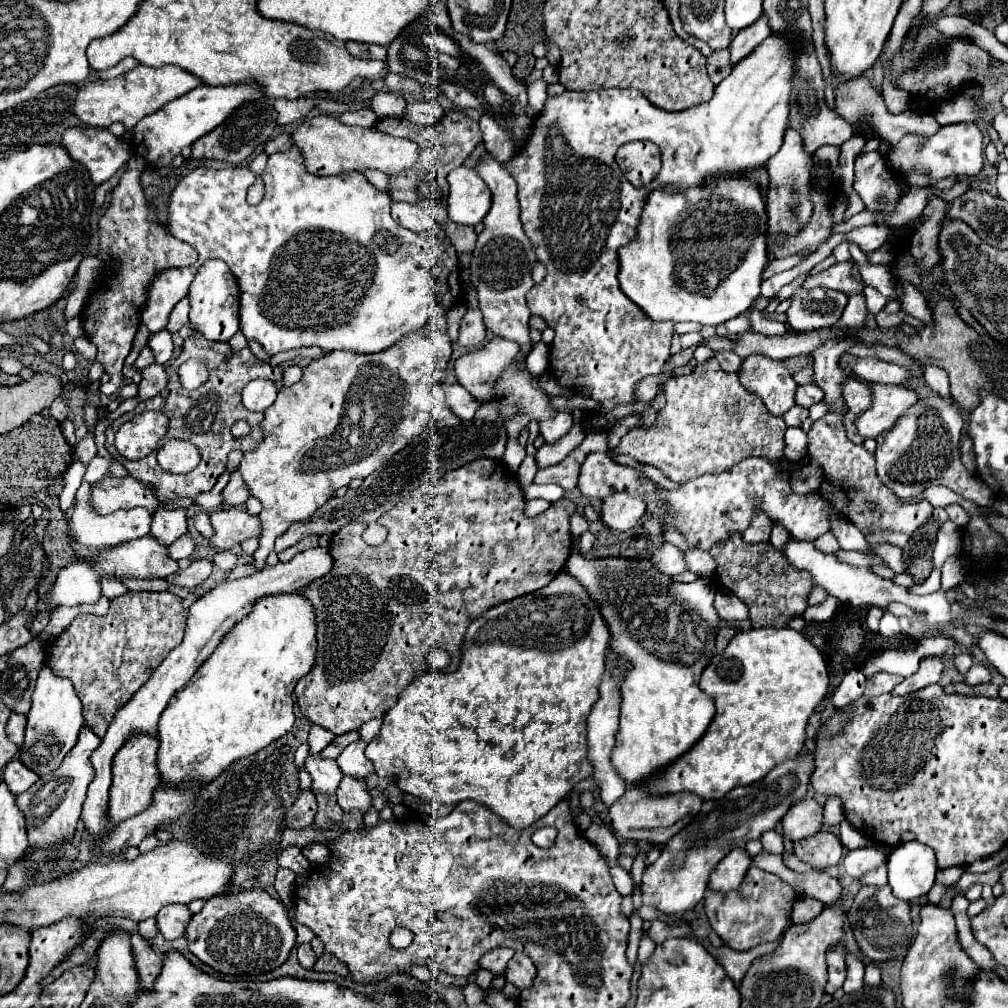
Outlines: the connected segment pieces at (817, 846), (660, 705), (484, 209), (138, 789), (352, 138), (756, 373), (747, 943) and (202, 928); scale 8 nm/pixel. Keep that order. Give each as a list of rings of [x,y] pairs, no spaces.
[[[816,833],[794,843],[794,855],[806,865],[822,871],[826,867],[838,865],[842,857],[842,843],[834,833]]]
[[[570,555],[566,569],[586,593],[600,605],[604,621],[608,621],[612,653],[618,659],[626,659],[630,667],[622,673],[618,683],[620,693],[620,727],[616,733],[614,747],[614,767],[622,773],[626,785],[642,781],[656,769],[678,759],[692,743],[696,743],[706,727],[710,725],[716,709],[714,701],[698,687],[700,675],[714,655],[716,635],[718,635],[718,613],[712,607],[682,607],[682,601],[670,593],[670,577],[660,573],[658,567],[648,557],[584,557]]]
[[[458,167],[448,175],[448,217],[460,225],[478,225],[492,207],[492,193],[474,169]]]
[[[134,733],[128,737],[128,741],[118,749],[118,753],[112,759],[112,787],[110,787],[110,819],[124,821],[128,817],[134,817],[142,813],[150,801],[152,793],[158,785],[158,769],[156,769],[156,749],[158,741],[156,737],[150,737],[148,733]]]
[[[318,115],[304,121],[292,133],[294,145],[298,145],[306,159],[306,169],[314,175],[342,175],[348,171],[376,169],[386,175],[400,175],[412,169],[418,161],[418,145],[408,139],[398,139],[376,129],[348,127],[330,115]]]
[[[750,355],[742,361],[736,371],[742,387],[748,393],[758,395],[770,415],[782,417],[794,403],[796,381],[788,371],[786,363],[780,359],[770,359],[766,355]]]
[[[752,865],[738,889],[728,893],[708,889],[704,895],[704,909],[712,929],[724,943],[736,951],[746,951],[762,941],[774,941],[782,935],[786,929],[788,909],[792,907],[794,899],[796,893],[790,885],[786,885],[780,877]]]
[[[248,889],[210,897],[202,911],[186,925],[188,949],[206,965],[226,975],[268,973],[286,961],[296,943],[296,933],[288,919],[286,907],[266,891]]]

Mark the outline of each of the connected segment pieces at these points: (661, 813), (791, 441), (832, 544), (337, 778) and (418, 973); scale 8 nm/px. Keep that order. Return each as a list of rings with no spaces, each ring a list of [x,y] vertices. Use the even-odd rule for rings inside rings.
[[[628,789],[622,797],[622,801],[618,801],[618,805],[614,805],[614,809],[610,809],[610,823],[612,829],[630,841],[648,841],[648,843],[668,843],[676,833],[680,833],[700,811],[702,807],[702,797],[694,795],[694,793],[680,793],[680,795],[670,795],[670,797],[646,797],[646,793],[638,793],[638,789]]]
[[[786,429],[786,451],[784,455],[790,457],[790,461],[802,457],[806,451],[806,433],[802,429]]]
[[[828,531],[828,533],[824,533],[824,535],[820,535],[816,541],[814,541],[814,547],[818,549],[818,551],[822,551],[822,553],[826,553],[826,555],[830,555],[830,553],[836,553],[838,551],[838,541],[836,541],[836,537]]]
[[[318,755],[306,757],[306,769],[312,777],[312,793],[314,795],[336,795],[336,789],[342,781],[342,771],[334,759],[320,759]]]
[[[414,965],[410,973],[412,973],[416,979],[424,981],[424,983],[428,983],[428,981],[432,981],[432,979],[436,977],[436,975],[434,975],[434,971],[432,971],[430,967],[426,967],[426,965]]]

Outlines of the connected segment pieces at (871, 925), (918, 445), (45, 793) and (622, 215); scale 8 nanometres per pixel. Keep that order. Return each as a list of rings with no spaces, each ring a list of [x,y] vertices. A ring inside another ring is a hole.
[[[874,885],[862,887],[860,893],[850,903],[850,913],[846,917],[848,917],[848,923],[854,931],[860,953],[866,955],[870,961],[886,963],[886,961],[900,961],[906,957],[906,953],[914,941],[912,905],[908,901],[896,899],[892,895],[890,885],[886,885],[886,887],[874,887]]]
[[[926,397],[918,405],[906,411],[902,419],[886,433],[876,437],[876,469],[884,485],[888,485],[898,497],[916,497],[924,493],[930,485],[946,485],[964,499],[980,507],[990,507],[994,503],[994,493],[982,479],[972,477],[960,461],[960,433],[964,419],[954,407],[952,397]]]
[[[84,725],[80,729],[78,743],[64,757],[62,765],[50,771],[48,775],[42,775],[36,781],[36,785],[32,785],[26,793],[16,797],[16,805],[26,815],[28,839],[32,847],[46,847],[50,843],[64,841],[66,837],[70,837],[70,833],[74,833],[76,821],[80,819],[82,801],[86,797],[86,789],[90,781],[94,779],[94,767],[90,763],[90,755],[94,753],[98,745],[100,745],[100,739],[96,737],[96,733],[88,725]]]
[[[770,33],[762,45],[758,45],[754,49],[754,53],[750,53],[748,57],[744,57],[742,61],[738,61],[734,67],[732,67],[732,73],[720,83],[716,85],[714,89],[714,97],[708,101],[708,103],[702,103],[698,107],[690,107],[690,109],[684,109],[684,111],[662,111],[654,105],[650,105],[650,101],[646,97],[642,97],[642,93],[638,93],[636,89],[602,89],[602,91],[564,91],[562,95],[558,97],[548,97],[544,109],[540,111],[540,115],[536,117],[534,121],[534,131],[532,131],[532,137],[530,141],[526,143],[524,149],[520,149],[516,153],[516,157],[510,161],[510,163],[504,163],[504,167],[512,173],[512,177],[518,181],[518,201],[520,201],[520,209],[522,209],[522,225],[524,225],[524,233],[528,235],[528,239],[532,241],[534,245],[534,251],[536,251],[536,257],[540,263],[544,263],[546,267],[546,277],[540,285],[534,285],[528,295],[526,295],[526,301],[528,301],[528,307],[534,315],[540,315],[548,327],[552,327],[556,331],[556,337],[554,341],[550,343],[550,369],[558,381],[558,385],[570,393],[578,393],[578,395],[584,395],[588,399],[594,399],[600,403],[598,409],[592,409],[586,413],[586,419],[584,423],[590,419],[590,417],[596,417],[596,415],[610,415],[618,405],[636,405],[638,399],[636,399],[636,385],[646,377],[646,375],[660,375],[666,361],[670,359],[670,341],[672,341],[672,335],[674,335],[674,323],[666,321],[666,323],[656,323],[652,319],[648,319],[622,291],[620,291],[620,285],[618,285],[618,269],[620,269],[620,261],[618,261],[618,249],[624,247],[628,241],[632,241],[636,235],[638,235],[638,223],[640,223],[640,215],[642,215],[642,209],[644,209],[644,201],[646,201],[646,193],[654,191],[654,189],[666,189],[666,187],[672,187],[672,189],[678,189],[678,191],[684,191],[684,189],[690,189],[690,187],[702,187],[702,185],[710,185],[722,177],[736,177],[736,175],[742,175],[742,173],[748,173],[756,167],[762,167],[772,155],[778,153],[778,149],[782,147],[782,139],[784,139],[784,133],[786,129],[790,127],[790,93],[792,93],[792,81],[794,81],[794,75],[796,75],[796,65],[798,65],[798,59],[802,57],[802,51],[800,51],[800,41],[792,39],[788,35],[782,35],[782,33]],[[640,139],[648,139],[652,143],[656,143],[660,147],[660,158],[662,162],[660,173],[656,177],[656,181],[650,183],[650,187],[644,187],[644,189],[634,189],[622,173],[618,173],[618,163],[614,159],[616,151],[630,143],[630,141],[640,141]]]

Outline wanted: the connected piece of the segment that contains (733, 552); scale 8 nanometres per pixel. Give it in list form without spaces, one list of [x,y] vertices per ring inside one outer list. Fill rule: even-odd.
[[[732,537],[726,541],[726,545],[718,545],[718,549],[712,549],[710,553],[718,563],[714,581],[730,589],[740,601],[748,605],[752,627],[784,627],[790,617],[804,613],[808,595],[814,587],[812,575],[786,563],[786,557],[770,543],[750,545],[744,543],[742,537]]]

